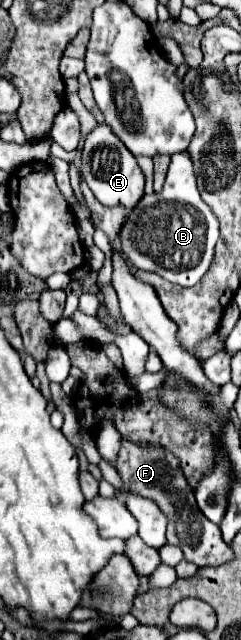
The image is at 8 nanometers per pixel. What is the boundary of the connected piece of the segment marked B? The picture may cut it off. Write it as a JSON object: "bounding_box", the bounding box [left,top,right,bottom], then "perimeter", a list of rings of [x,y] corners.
{"bounding_box":[126,152,218,286],"perimeter":[[[178,152],[172,156],[164,190],[160,194],[150,194],[150,196],[146,194],[138,202],[138,206],[130,210],[130,216],[126,218],[126,234],[128,234],[126,236],[126,258],[138,270],[156,272],[164,280],[178,284],[178,286],[194,286],[206,274],[214,258],[214,244],[218,240],[218,220],[200,198],[200,190],[194,178],[194,168],[192,168],[188,152]]]}

